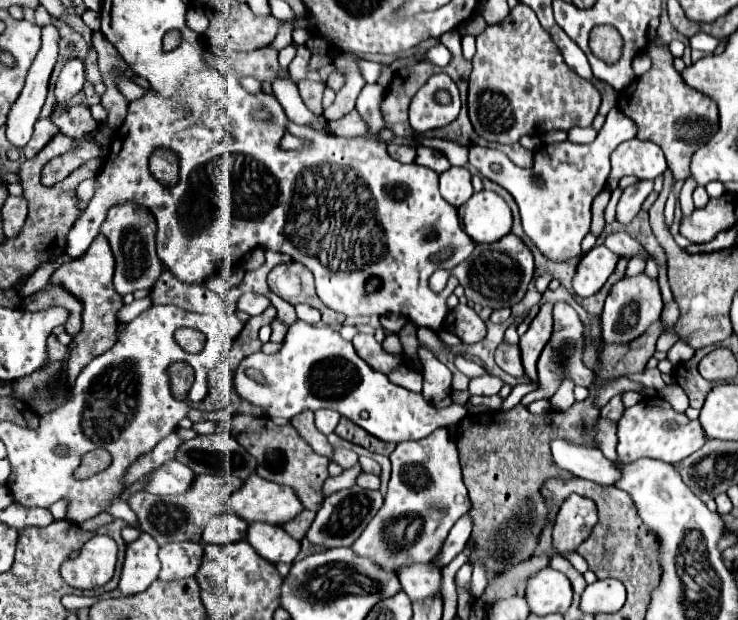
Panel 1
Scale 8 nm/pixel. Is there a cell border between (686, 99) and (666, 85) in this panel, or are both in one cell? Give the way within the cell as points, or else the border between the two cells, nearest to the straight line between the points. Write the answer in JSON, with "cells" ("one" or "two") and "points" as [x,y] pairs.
{"cells":"one","points":[[676,95]]}

